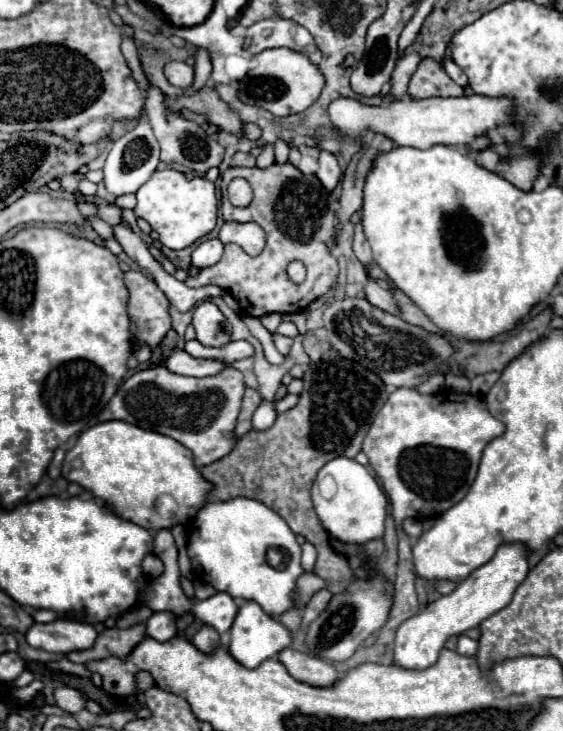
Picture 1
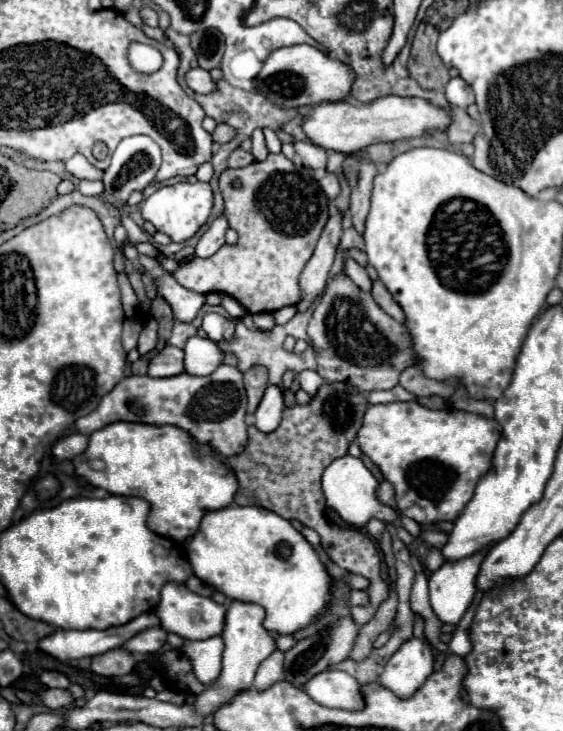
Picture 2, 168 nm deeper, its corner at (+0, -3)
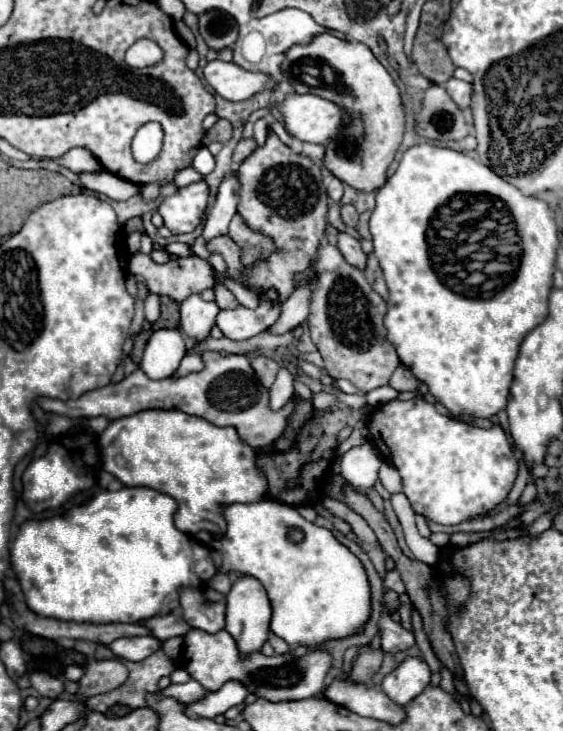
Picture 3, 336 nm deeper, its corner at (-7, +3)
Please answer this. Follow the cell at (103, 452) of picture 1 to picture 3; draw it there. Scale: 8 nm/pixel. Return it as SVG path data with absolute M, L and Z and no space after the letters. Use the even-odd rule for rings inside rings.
M143 410L133 416L113 420L103 434L99 434L101 468L113 474L125 486L147 486L157 492L169 494L177 502L173 516L175 526L185 534L207 530L215 536L225 534L223 508L233 502L259 502L265 498L267 480L255 466L255 450L241 442L235 428L219 428L203 418L189 416L181 410Z

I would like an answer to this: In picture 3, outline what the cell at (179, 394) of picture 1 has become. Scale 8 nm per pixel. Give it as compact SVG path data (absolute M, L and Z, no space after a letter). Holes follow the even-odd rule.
M205 352L205 368L195 374L187 374L183 378L165 378L151 380L141 368L125 376L121 382L111 382L109 386L97 388L93 392L83 394L79 400L49 400L39 398L39 406L47 412L67 416L67 418L95 418L105 416L109 420L131 416L149 408L175 408L191 416L199 416L215 426L233 426L239 438L251 448L259 450L273 444L287 426L287 416L293 412L293 404L299 398L293 398L279 414L273 414L269 408L269 392L257 380L249 360L239 354L213 354Z

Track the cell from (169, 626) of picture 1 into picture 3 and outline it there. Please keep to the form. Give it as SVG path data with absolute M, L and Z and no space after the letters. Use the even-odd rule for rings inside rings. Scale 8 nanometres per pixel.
M151 634L149 636L135 636L135 638L117 638L115 642L109 644L109 648L117 658L137 662L137 660L145 660L147 656L157 652L161 648L161 640L157 640Z

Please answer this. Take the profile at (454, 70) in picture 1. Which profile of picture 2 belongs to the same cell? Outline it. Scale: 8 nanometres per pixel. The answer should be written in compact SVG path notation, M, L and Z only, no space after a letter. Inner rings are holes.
M452 78L446 84L446 100L450 104L466 110L474 102L474 94L472 94L472 88L462 78Z

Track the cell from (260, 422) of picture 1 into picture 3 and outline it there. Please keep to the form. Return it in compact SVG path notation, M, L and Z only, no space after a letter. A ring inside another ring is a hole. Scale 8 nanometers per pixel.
M279 368L279 374L277 374L277 380L273 382L271 390L269 390L269 402L271 402L271 408L273 410L279 410L283 408L291 398L293 398L293 376L289 374L289 370L285 368Z

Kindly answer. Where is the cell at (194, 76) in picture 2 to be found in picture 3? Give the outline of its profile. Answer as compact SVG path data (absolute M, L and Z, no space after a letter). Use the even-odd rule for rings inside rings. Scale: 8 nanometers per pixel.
M223 60L209 62L203 68L203 74L207 84L225 100L231 100L231 102L247 100L253 94L275 86L275 80L271 76L253 74L233 62L223 62Z

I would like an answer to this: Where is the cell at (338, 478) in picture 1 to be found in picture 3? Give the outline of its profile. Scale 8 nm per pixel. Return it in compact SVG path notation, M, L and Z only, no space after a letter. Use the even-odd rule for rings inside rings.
M365 442L341 456L341 478L345 484L355 488L355 492L367 494L367 490L373 488L377 482L381 464L381 456L369 442Z

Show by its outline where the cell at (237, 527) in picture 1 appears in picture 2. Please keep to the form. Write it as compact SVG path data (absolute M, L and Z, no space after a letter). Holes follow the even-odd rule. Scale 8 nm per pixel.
M230 504L222 510L206 512L200 530L188 544L188 560L192 564L194 574L212 584L218 592L226 594L230 600L240 602L256 602L264 606L266 620L264 628L276 634L294 634L306 626L310 626L330 604L332 600L332 576L322 564L316 550L310 542L282 516L264 510L260 506L238 506Z

